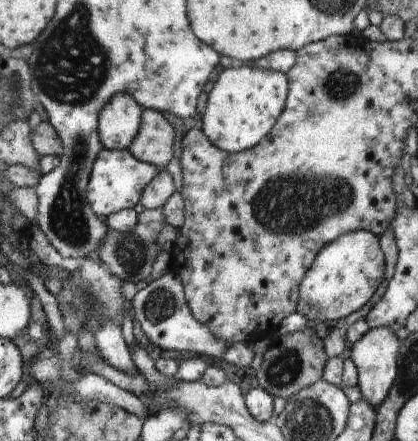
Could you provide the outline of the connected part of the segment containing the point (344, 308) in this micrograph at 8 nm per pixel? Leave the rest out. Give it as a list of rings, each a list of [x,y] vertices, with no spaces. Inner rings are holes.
[[[358,230],[329,243],[301,281],[296,312],[316,325],[359,315],[385,279],[385,255],[378,239],[369,231]]]

